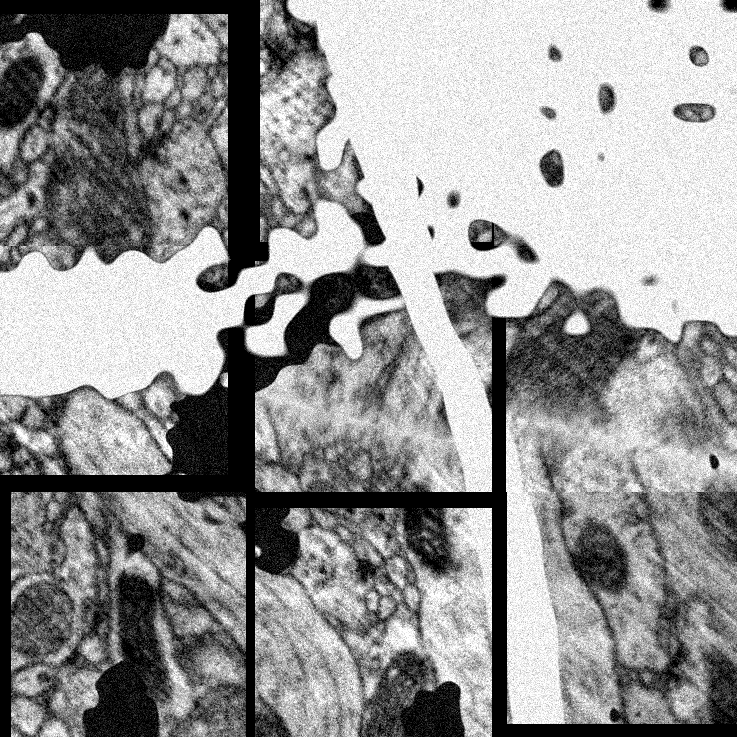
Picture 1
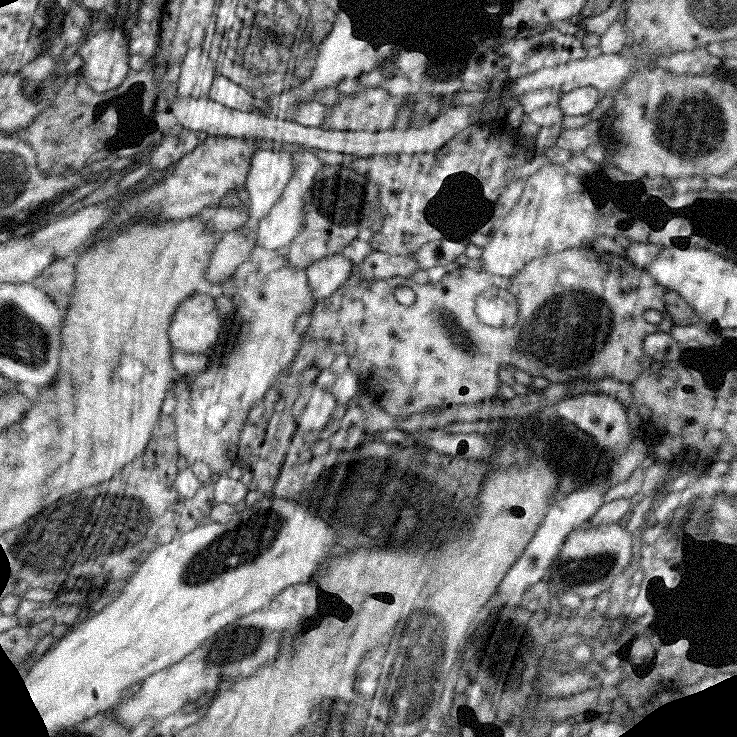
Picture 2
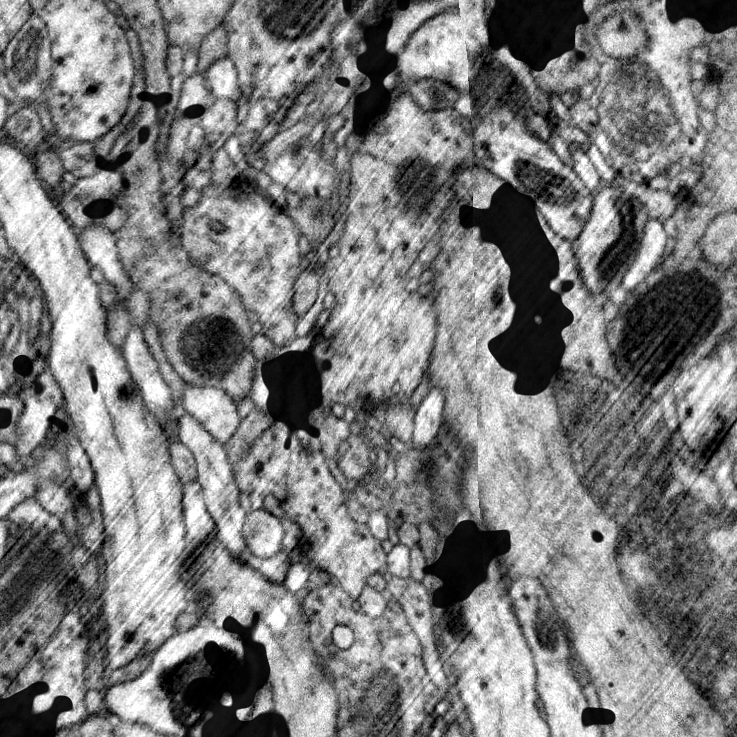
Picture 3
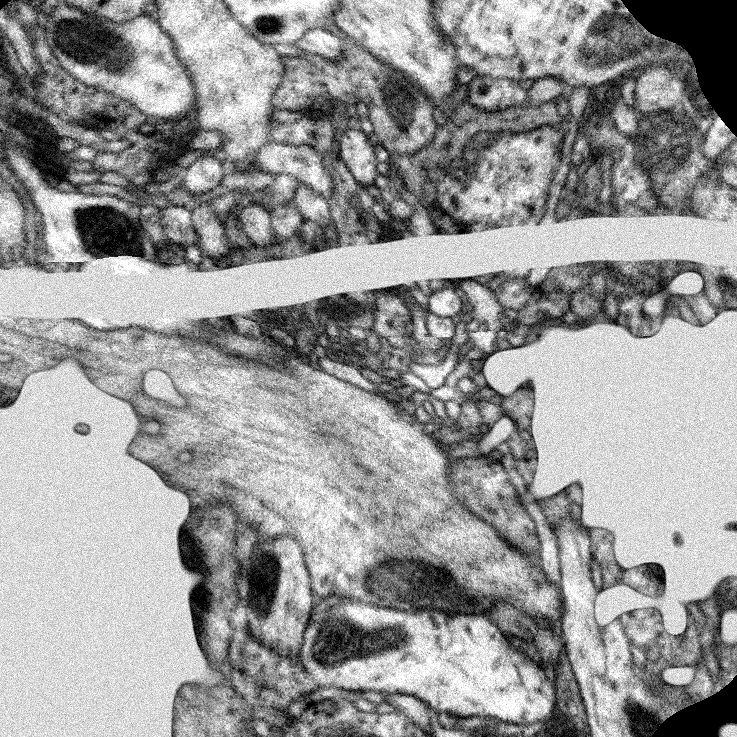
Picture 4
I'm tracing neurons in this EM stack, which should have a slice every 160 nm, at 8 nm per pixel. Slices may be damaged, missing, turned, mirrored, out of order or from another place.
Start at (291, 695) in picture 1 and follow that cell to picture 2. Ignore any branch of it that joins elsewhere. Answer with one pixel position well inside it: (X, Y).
(117, 358)

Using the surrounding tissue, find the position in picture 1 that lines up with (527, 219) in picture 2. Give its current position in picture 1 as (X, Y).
(272, 154)

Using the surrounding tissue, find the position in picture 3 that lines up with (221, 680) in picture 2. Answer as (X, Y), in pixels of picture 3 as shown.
(575, 630)

